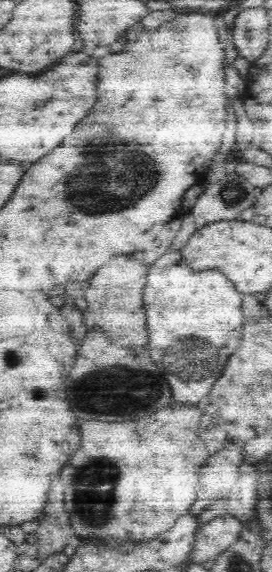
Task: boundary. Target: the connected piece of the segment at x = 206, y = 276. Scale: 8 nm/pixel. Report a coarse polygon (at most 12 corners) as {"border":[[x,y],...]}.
{"border":[[175,251],[149,266],[148,349],[238,347],[242,295]]}

